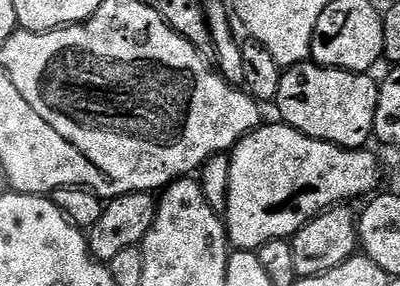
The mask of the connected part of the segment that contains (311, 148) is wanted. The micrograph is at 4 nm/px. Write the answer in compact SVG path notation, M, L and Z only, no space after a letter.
M264 122L256 127L229 152L231 164L229 165L225 234L228 244L240 251L258 252L259 248L269 241L290 240L310 219L315 219L324 211L329 211L344 201L351 201L347 199L355 199L358 195L370 196L376 190L374 187L378 185L379 178L383 175L382 169L379 168L379 159L371 149L338 147L309 137L293 129L288 123L274 122Z

